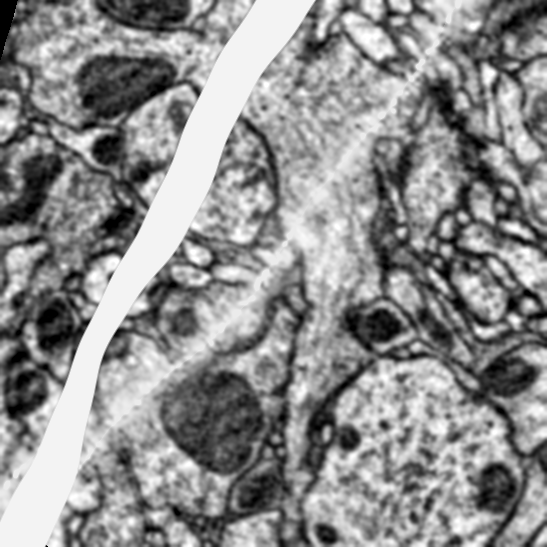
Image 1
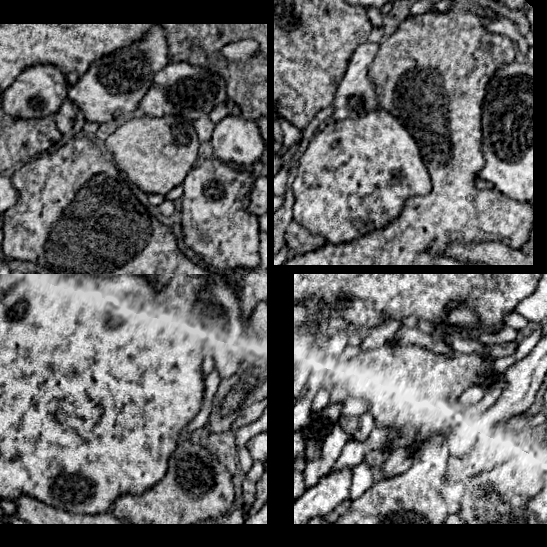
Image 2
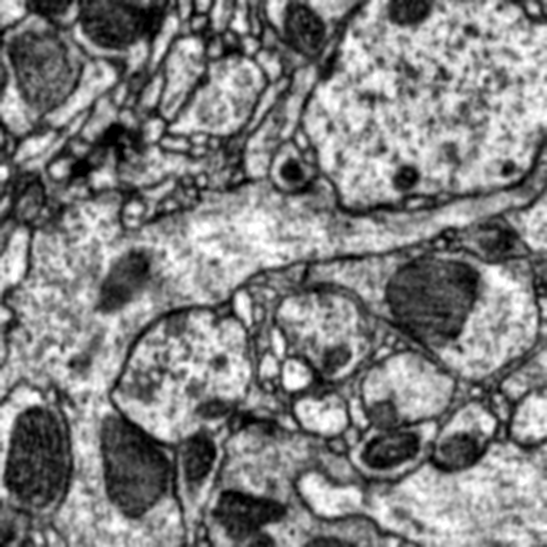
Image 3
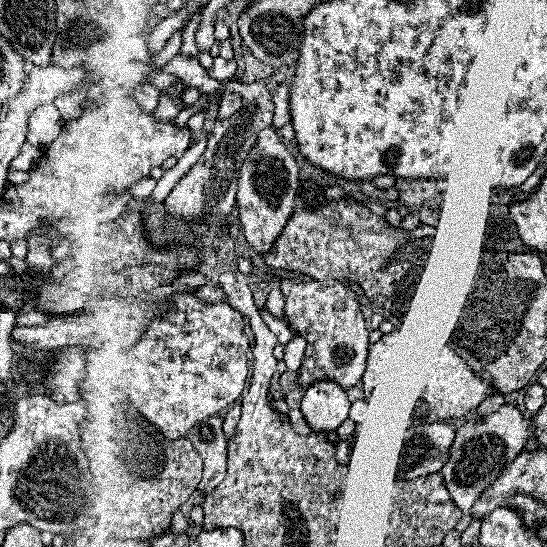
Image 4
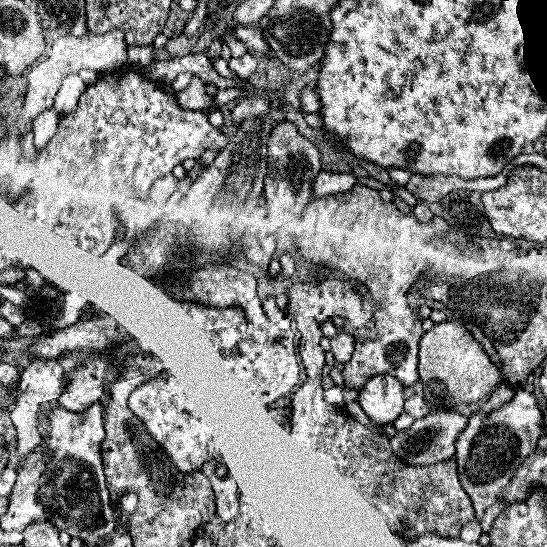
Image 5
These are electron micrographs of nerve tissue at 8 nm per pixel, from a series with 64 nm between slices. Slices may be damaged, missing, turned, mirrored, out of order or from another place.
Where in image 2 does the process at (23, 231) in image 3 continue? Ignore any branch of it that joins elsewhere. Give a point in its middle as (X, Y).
(539, 307)

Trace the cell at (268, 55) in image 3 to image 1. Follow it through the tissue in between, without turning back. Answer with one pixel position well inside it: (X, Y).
(492, 333)

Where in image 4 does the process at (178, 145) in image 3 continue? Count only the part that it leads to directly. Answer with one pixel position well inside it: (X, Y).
(169, 108)

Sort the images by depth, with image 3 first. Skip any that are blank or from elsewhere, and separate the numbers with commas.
3, 1, 2, 4, 5

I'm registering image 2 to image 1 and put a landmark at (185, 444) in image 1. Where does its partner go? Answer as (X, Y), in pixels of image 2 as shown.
(76, 208)

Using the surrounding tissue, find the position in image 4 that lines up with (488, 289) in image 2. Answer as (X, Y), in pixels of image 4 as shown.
(31, 281)

